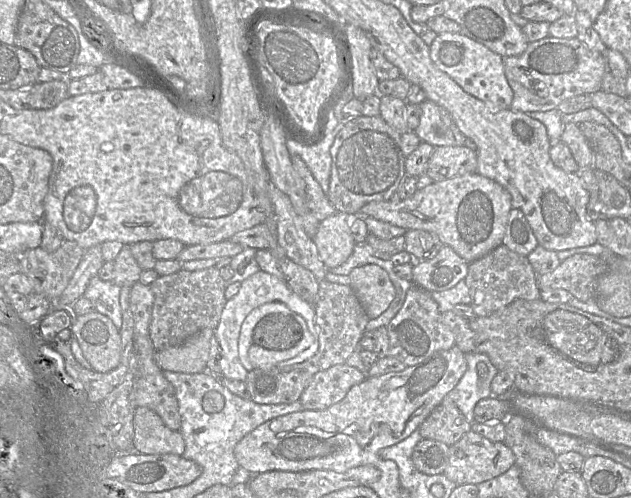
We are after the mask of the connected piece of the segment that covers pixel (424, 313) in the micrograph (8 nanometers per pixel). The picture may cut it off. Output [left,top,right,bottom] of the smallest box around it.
[386,284,456,367]

